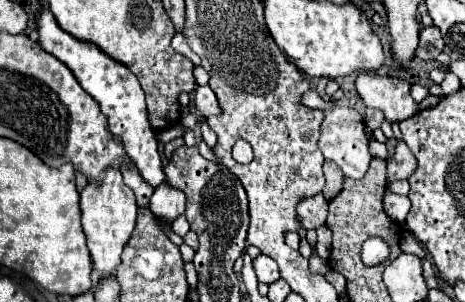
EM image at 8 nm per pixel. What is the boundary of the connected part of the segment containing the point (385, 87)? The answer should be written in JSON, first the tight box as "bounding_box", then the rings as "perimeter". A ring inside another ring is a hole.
{"bounding_box":[356,73,418,123],"perimeter":[[[358,73],[356,91],[366,107],[384,111],[390,123],[404,121],[418,113],[418,105],[410,97],[410,83],[402,77]]]}

